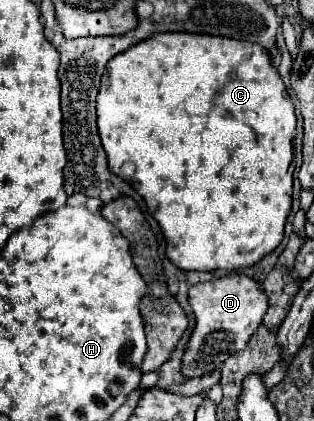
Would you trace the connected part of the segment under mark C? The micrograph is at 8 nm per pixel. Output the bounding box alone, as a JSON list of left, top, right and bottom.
[98,32,296,270]

